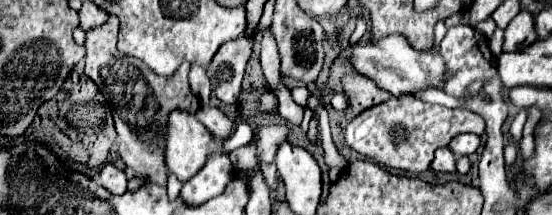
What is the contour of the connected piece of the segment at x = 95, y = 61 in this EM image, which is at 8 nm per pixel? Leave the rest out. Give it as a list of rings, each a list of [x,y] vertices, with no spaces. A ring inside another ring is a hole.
[[[109,16],[101,28],[91,28],[85,32],[85,74],[97,84],[99,92],[105,96],[119,138],[119,154],[127,168],[135,170],[135,176],[145,176],[149,182],[165,186],[167,184],[167,168],[163,162],[165,148],[165,124],[171,110],[191,110],[195,114],[201,104],[199,98],[189,90],[189,66],[181,64],[175,76],[157,76],[137,58],[121,56],[117,50],[117,34],[119,20],[117,16]]]

